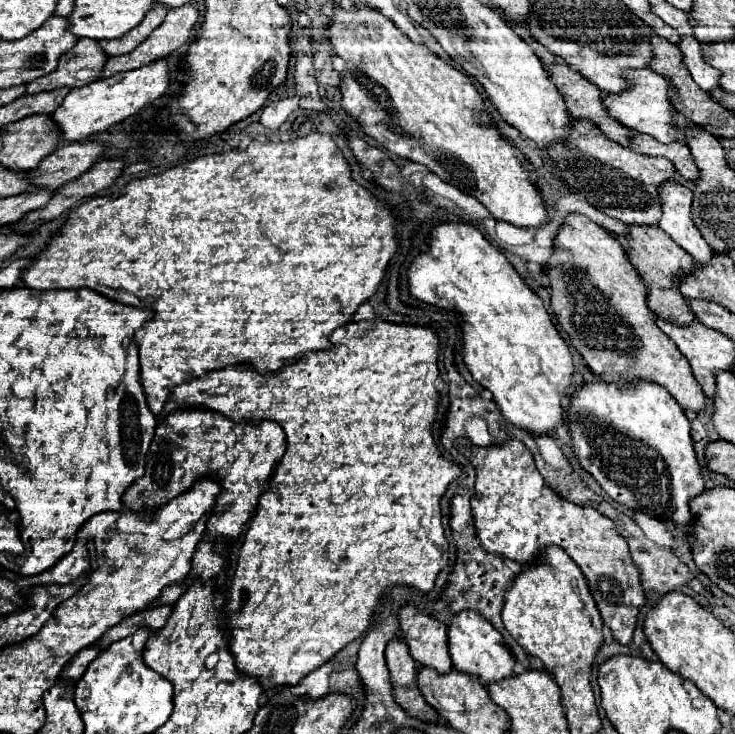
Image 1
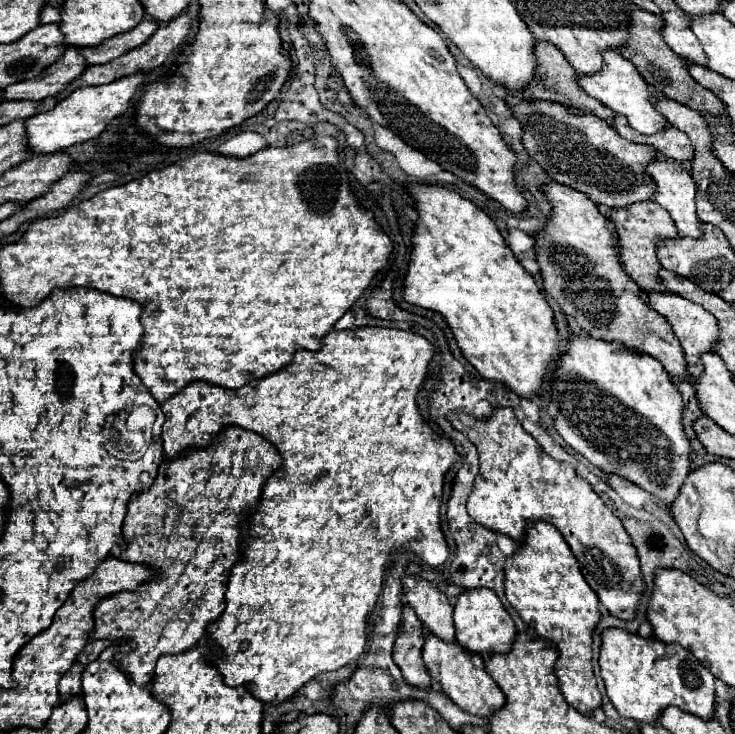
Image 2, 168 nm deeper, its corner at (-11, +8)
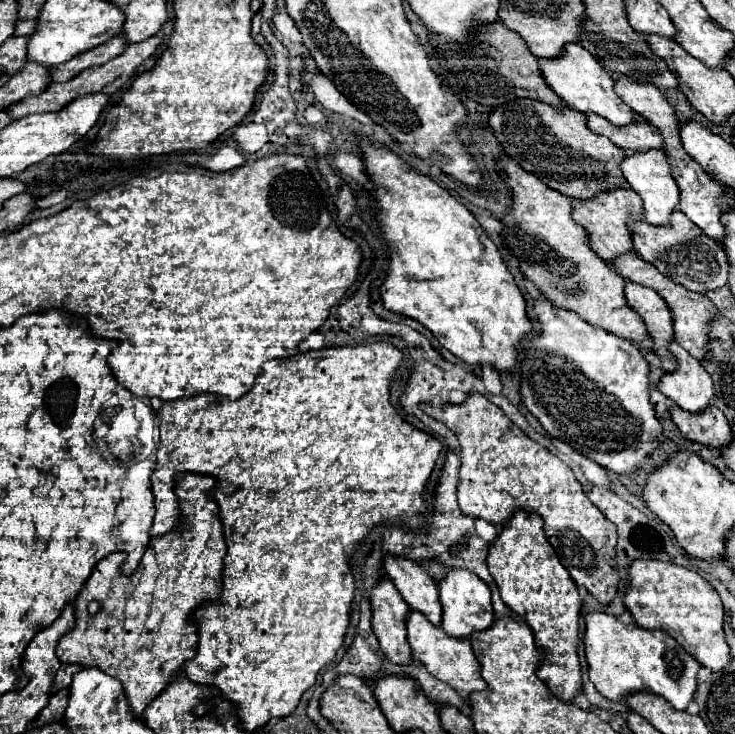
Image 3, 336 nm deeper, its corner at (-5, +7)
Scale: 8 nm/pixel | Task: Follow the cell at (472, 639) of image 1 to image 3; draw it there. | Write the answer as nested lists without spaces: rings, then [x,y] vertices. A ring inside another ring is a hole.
[[[450,569],[448,575],[438,585],[440,589],[440,603],[444,609],[442,617],[442,629],[450,637],[470,637],[476,631],[484,631],[494,623],[494,609],[490,601],[490,589],[484,581],[480,581],[478,575],[466,571],[466,569]]]

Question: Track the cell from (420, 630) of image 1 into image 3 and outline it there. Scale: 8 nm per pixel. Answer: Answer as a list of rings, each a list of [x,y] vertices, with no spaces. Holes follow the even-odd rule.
[[[386,557],[384,571],[388,573],[388,577],[392,579],[410,609],[422,613],[432,625],[442,625],[442,605],[438,597],[438,587],[420,565],[400,557]]]

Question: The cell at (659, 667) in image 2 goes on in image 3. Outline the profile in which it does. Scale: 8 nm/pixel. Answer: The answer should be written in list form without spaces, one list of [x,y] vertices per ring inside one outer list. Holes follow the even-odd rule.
[[[594,611],[586,615],[584,643],[590,681],[606,699],[620,703],[632,693],[654,693],[670,701],[678,711],[684,711],[694,699],[700,663],[664,631],[648,631],[638,625],[624,625],[612,615]]]

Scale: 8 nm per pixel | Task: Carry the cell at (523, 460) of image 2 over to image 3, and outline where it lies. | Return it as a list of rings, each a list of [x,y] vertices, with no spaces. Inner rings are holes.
[[[470,393],[470,399],[462,405],[422,405],[422,411],[444,423],[462,445],[462,467],[460,467],[460,485],[458,485],[458,505],[462,513],[484,519],[494,525],[504,525],[514,511],[534,511],[544,519],[544,533],[552,547],[556,549],[560,563],[568,569],[570,577],[578,587],[586,589],[594,599],[602,605],[608,605],[618,591],[620,575],[614,567],[614,545],[616,545],[616,529],[614,523],[608,521],[602,511],[586,497],[580,481],[574,477],[572,469],[558,457],[554,457],[548,449],[534,443],[526,433],[522,433],[492,401],[488,401],[480,393]]]

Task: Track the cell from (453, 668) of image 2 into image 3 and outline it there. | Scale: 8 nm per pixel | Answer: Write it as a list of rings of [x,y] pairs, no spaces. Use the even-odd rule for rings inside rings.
[[[410,611],[406,619],[406,627],[408,627],[408,643],[412,647],[412,655],[428,669],[428,673],[432,673],[436,679],[456,689],[456,693],[464,699],[468,699],[470,693],[486,689],[486,681],[480,675],[480,663],[468,639],[456,639],[446,635],[440,627],[430,625],[430,621],[426,621],[426,617],[422,617],[422,613],[416,611]]]

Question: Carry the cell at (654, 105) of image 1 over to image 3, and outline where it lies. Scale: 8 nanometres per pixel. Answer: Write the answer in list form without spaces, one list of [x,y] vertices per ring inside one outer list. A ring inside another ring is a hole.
[[[578,43],[566,45],[564,55],[554,61],[542,61],[540,71],[546,79],[546,83],[562,97],[562,101],[568,107],[578,109],[582,113],[602,115],[618,127],[630,125],[630,121],[634,121],[634,111],[614,91],[614,85],[616,85],[614,75],[610,75],[606,69],[602,69],[598,57],[594,57],[590,51],[582,49],[582,45],[578,45]]]

